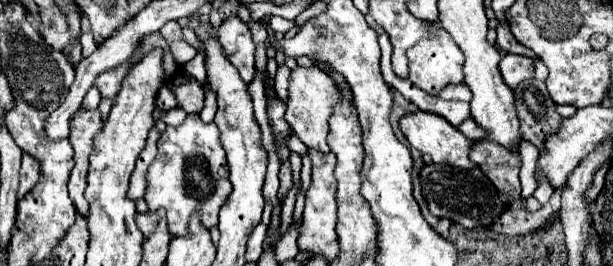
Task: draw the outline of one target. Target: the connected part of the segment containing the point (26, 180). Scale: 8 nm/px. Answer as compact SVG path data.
M23 152L23 164L21 164L21 184L19 184L19 198L23 198L39 180L41 164L27 152Z

